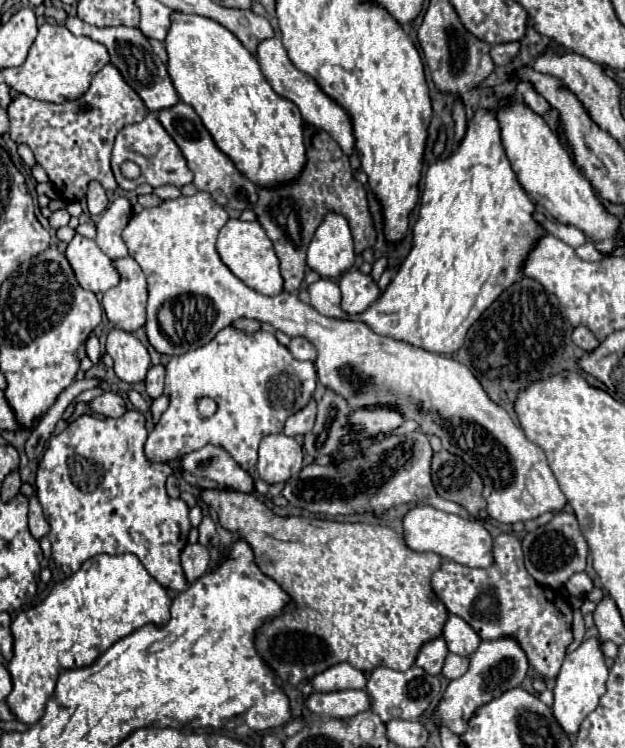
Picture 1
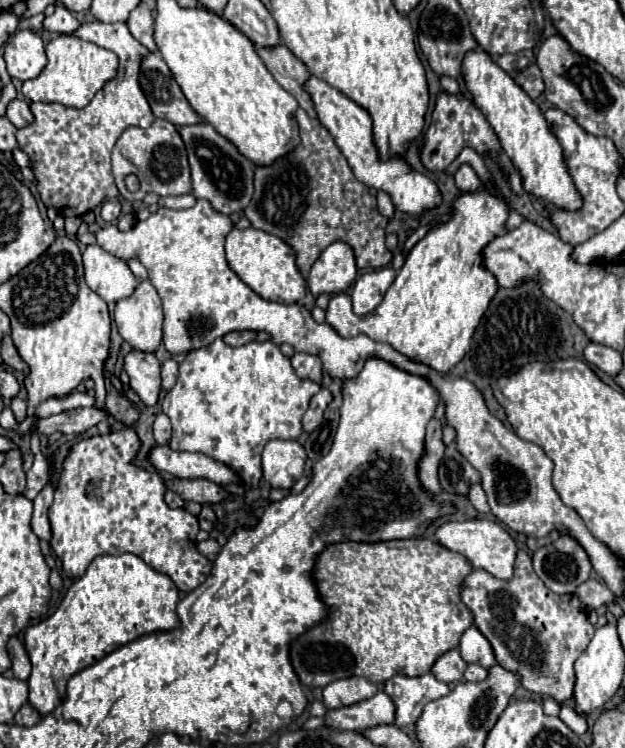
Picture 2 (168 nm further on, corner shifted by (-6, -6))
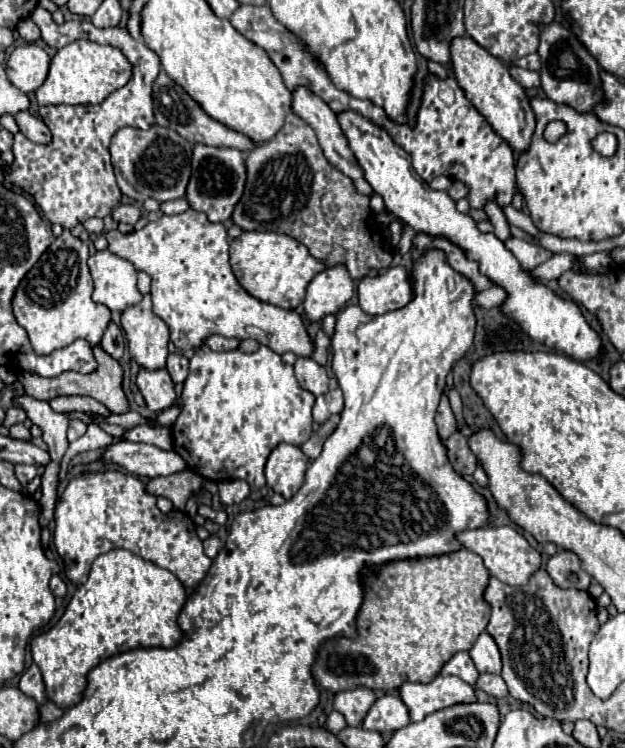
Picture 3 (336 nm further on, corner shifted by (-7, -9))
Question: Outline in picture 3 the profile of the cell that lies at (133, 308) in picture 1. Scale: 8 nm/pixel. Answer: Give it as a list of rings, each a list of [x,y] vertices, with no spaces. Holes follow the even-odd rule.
[[[150,296],[122,312],[122,330],[128,338],[130,356],[146,370],[160,370],[168,356],[168,326],[154,316]]]

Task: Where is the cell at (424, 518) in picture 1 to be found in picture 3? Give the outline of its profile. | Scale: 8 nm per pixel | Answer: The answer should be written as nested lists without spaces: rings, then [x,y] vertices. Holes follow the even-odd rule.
[[[486,526],[486,528],[478,528],[478,530],[464,530],[456,538],[468,550],[482,556],[482,560],[492,576],[496,576],[498,580],[502,580],[510,586],[524,586],[530,580],[530,574],[534,574],[534,570],[540,570],[540,566],[542,566],[540,552],[536,548],[530,548],[528,540],[510,526],[498,526],[498,528]]]

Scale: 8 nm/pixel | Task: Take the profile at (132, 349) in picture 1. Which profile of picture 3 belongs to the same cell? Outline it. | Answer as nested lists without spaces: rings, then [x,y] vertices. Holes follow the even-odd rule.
[[[166,368],[162,370],[140,370],[136,384],[146,400],[146,406],[152,412],[162,412],[176,402],[174,382]]]

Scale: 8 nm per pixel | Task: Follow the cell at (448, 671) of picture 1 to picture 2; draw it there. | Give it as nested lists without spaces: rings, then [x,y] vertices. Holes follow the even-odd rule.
[[[467,665],[463,677],[465,677],[465,681],[481,681],[481,679],[485,679],[485,675],[487,675],[487,671],[481,665]]]

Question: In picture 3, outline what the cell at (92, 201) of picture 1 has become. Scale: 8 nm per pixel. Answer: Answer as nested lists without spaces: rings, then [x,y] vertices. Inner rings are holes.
[[[120,204],[112,212],[112,218],[116,222],[126,222],[126,224],[132,224],[134,226],[138,222],[138,218],[140,218],[140,210],[136,206],[132,206],[132,204]]]

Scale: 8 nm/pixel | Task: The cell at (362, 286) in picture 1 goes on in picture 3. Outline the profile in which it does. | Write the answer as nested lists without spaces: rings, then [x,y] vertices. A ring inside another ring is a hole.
[[[392,266],[358,284],[360,308],[366,314],[386,314],[406,306],[414,298],[412,278],[404,266]]]

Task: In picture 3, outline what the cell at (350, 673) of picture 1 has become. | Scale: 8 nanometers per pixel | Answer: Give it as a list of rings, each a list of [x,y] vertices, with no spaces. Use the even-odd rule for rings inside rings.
[[[356,688],[356,690],[338,692],[334,698],[334,710],[344,714],[348,726],[358,728],[374,702],[376,702],[376,694],[372,690]]]

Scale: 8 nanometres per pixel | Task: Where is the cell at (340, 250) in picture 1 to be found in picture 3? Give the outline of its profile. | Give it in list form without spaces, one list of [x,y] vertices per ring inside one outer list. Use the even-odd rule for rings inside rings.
[[[332,266],[312,278],[306,288],[304,312],[310,322],[320,322],[328,314],[338,314],[354,294],[346,266]]]

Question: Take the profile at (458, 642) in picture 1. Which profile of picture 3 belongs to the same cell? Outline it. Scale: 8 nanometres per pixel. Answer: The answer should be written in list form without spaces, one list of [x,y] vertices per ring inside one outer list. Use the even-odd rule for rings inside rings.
[[[482,632],[476,644],[470,650],[470,656],[478,668],[478,672],[490,672],[490,674],[500,674],[502,662],[500,662],[500,650],[494,642],[494,638],[488,632]]]

